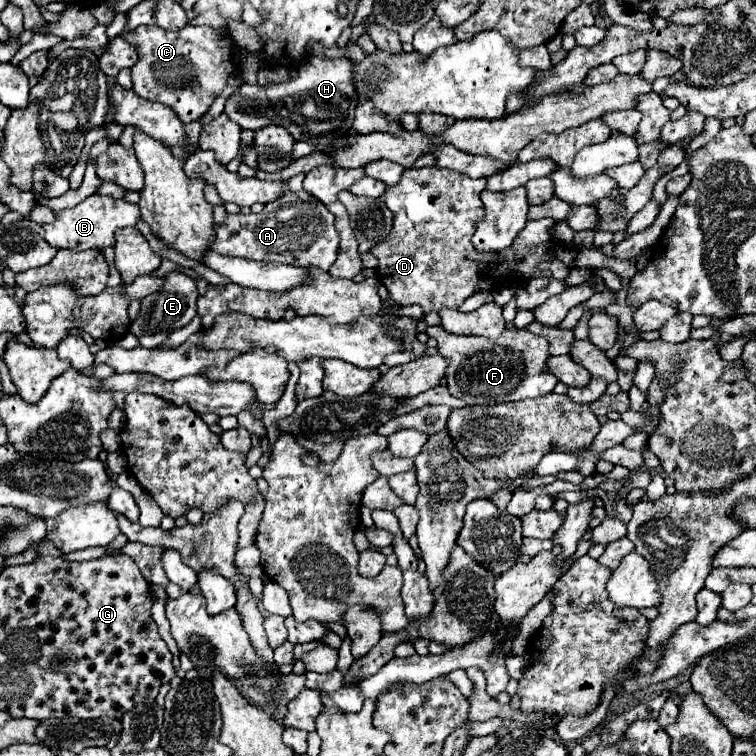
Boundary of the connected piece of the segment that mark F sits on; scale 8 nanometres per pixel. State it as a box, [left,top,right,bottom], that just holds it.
[425,326,557,406]

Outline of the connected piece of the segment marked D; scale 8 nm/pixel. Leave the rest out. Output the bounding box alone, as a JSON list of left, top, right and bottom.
[371,166,487,314]

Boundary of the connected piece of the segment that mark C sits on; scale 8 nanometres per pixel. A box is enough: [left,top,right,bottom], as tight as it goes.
[119,26,239,124]

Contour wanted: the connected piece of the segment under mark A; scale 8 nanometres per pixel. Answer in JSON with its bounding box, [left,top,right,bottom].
[213,174,339,270]

